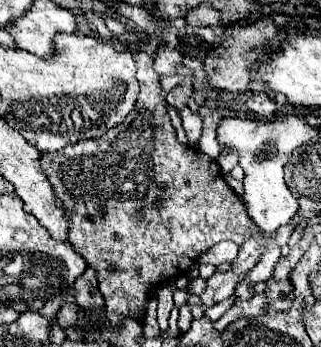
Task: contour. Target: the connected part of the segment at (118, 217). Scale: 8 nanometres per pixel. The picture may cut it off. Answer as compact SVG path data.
M150 36L148 38L148 44L144 46L144 50L140 54L136 54L136 78L140 82L140 94L138 94L138 100L136 100L136 106L132 110L132 114L128 114L128 118L124 118L124 122L112 130L108 130L108 134L100 136L100 138L90 138L88 142L76 142L76 144L68 144L64 146L62 150L58 152L44 152L42 154L42 168L48 176L48 180L52 182L54 186L54 192L58 198L62 198L64 206L66 206L66 212L68 216L72 218L70 220L70 244L78 250L78 254L86 260L86 264L90 268L96 270L96 278L98 278L98 290L102 292L104 296L104 304L106 304L106 318L112 322L112 326L120 326L120 322L124 318L134 318L138 322L144 320L144 314L146 314L146 306L148 306L148 300L150 300L150 290L160 286L160 284L166 284L178 276L188 276L192 264L196 264L200 252L204 252L206 248L218 244L220 240L232 240L236 242L238 246L242 246L248 238L258 238L262 236L262 230L256 226L256 222L252 222L252 218L248 218L248 212L244 210L244 202L228 188L228 184L224 182L222 174L220 174L220 168L216 166L216 162L212 158L208 158L206 154L200 154L200 150L196 148L188 148L184 144L178 142L176 138L176 130L174 126L170 124L170 118L168 118L168 112L166 112L166 104L162 102L164 94L162 94L162 88L160 88L160 76L154 72L152 68L152 52L158 50L160 46L164 46L164 42L158 38L158 36Z

